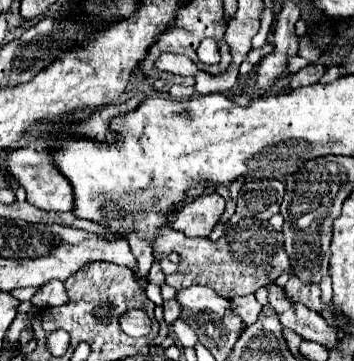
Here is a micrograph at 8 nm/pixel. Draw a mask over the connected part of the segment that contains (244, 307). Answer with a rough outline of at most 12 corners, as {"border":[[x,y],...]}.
{"border":[[253,294],[231,300],[245,326],[255,324],[261,304]]}

